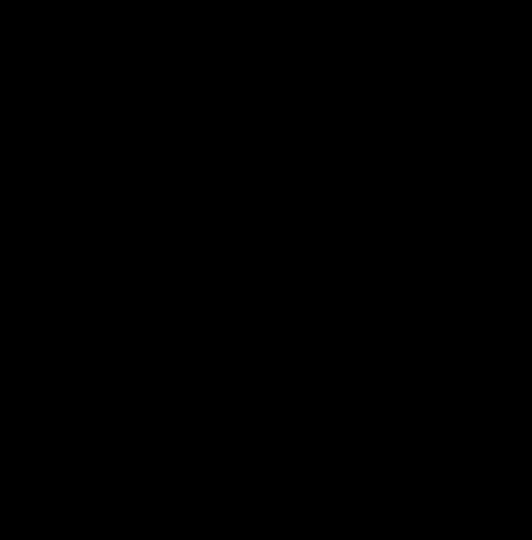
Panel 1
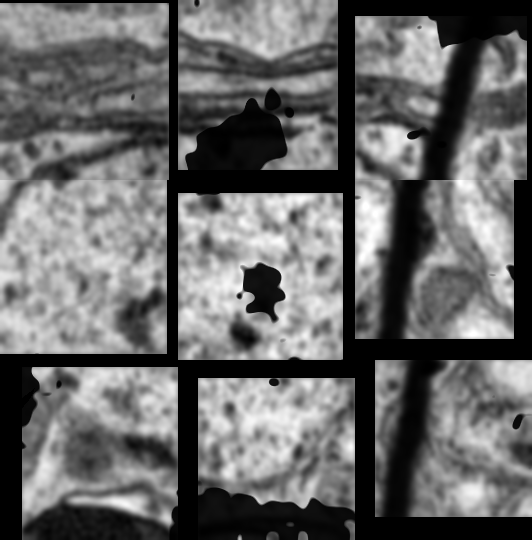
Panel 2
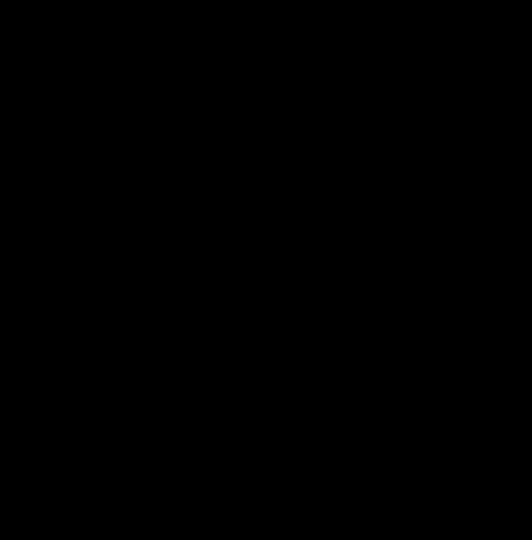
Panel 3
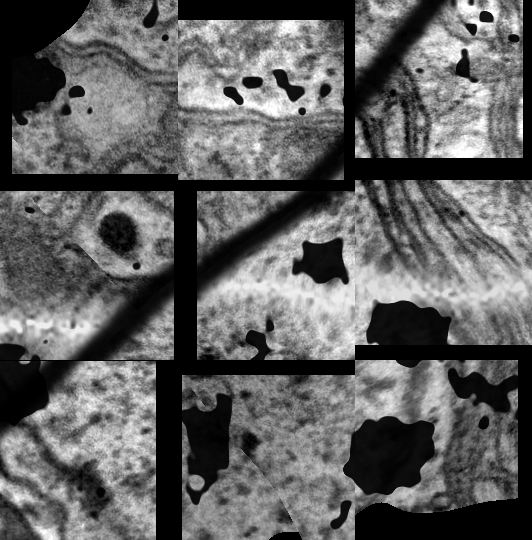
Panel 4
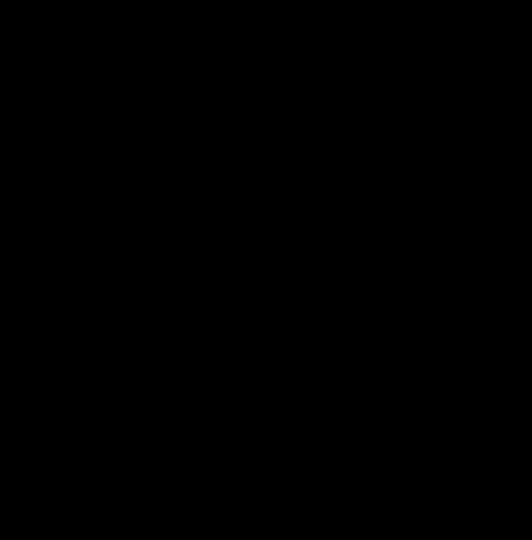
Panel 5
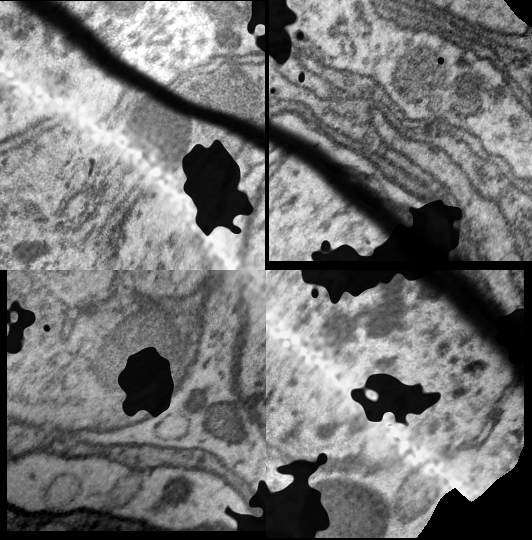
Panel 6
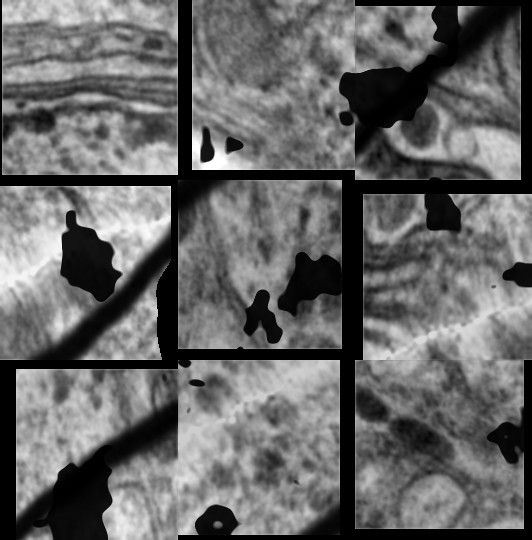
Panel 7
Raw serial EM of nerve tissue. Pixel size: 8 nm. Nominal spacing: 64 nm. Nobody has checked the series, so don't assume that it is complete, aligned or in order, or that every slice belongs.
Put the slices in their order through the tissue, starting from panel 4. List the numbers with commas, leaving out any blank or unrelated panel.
4, 2, 7, 6

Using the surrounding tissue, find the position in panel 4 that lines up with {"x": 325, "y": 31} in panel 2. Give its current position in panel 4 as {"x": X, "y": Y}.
{"x": 442, "y": 117}

